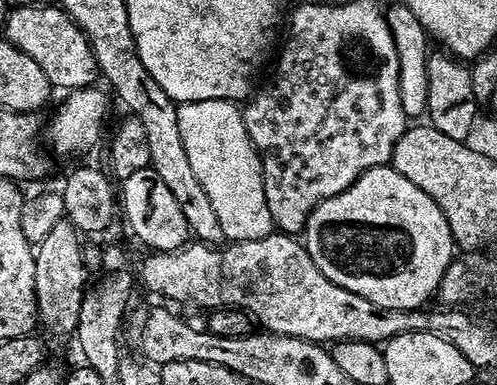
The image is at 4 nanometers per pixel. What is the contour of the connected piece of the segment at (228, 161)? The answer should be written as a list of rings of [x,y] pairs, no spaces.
[[[224,100],[183,102],[178,106],[178,123],[188,164],[192,164],[196,180],[200,180],[212,208],[216,208],[216,216],[220,216],[223,235],[230,242],[247,242],[271,234],[275,224],[266,207],[262,164],[250,142],[241,109]]]

